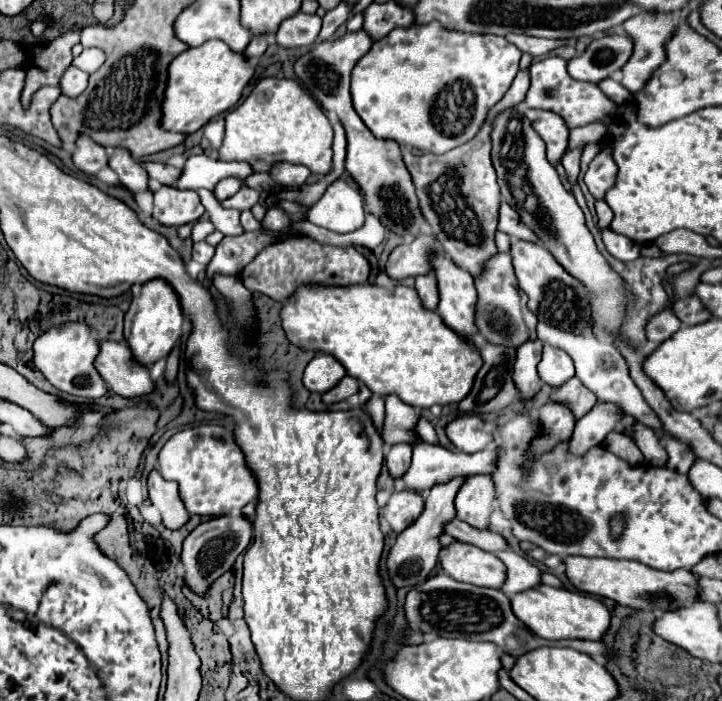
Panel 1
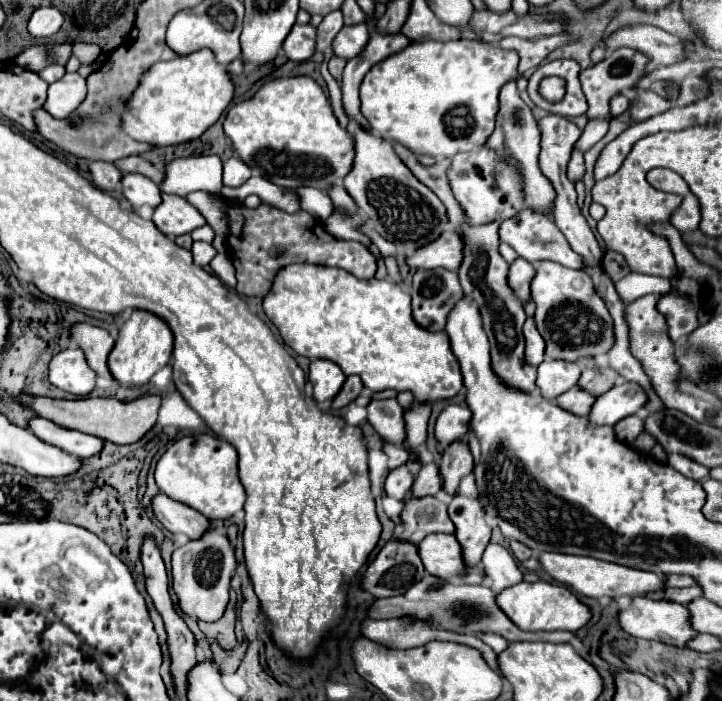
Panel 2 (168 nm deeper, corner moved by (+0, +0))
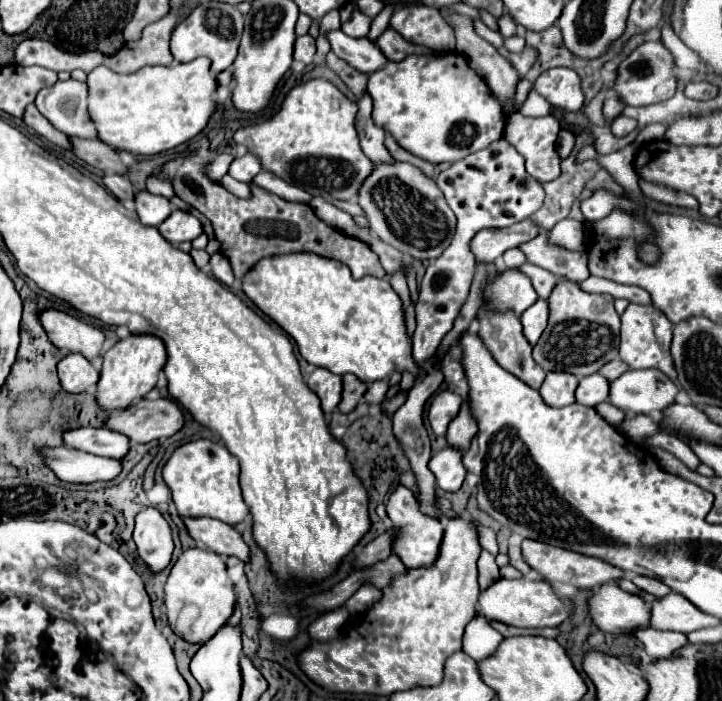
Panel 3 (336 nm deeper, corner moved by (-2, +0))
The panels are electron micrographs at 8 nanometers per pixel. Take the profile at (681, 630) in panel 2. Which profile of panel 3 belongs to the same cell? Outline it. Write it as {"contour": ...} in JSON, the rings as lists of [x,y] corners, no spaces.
{"contour":[[[605,584],[589,598],[589,612],[593,622],[603,632],[635,632],[651,628],[651,606],[629,592],[623,592],[617,584]]]}

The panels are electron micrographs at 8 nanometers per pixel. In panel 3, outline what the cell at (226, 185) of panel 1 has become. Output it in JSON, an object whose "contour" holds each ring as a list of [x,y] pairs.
{"contour":[[[245,154],[241,158],[235,158],[229,166],[229,176],[233,176],[235,180],[241,180],[241,182],[251,182],[255,174],[259,174],[261,170],[261,164],[259,160],[253,156],[253,154]]]}

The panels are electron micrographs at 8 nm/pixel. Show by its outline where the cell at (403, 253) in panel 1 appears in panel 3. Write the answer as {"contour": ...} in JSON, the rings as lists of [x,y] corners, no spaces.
{"contour":[[[531,220],[517,222],[509,228],[489,228],[475,234],[471,240],[471,252],[477,260],[477,264],[489,264],[495,262],[507,248],[515,248],[533,236],[539,234],[539,226]]]}

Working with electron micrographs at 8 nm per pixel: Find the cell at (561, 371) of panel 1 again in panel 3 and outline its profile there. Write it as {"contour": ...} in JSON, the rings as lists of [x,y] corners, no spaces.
{"contour":[[[549,372],[539,392],[549,406],[561,408],[575,402],[577,384],[579,384],[579,378],[569,372]]]}

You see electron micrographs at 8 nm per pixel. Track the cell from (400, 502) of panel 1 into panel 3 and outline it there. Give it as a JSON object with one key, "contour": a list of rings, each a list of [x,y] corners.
{"contour":[[[445,448],[439,454],[435,454],[429,460],[429,470],[435,476],[437,488],[447,490],[447,492],[457,492],[463,484],[463,478],[467,474],[463,462],[461,462],[461,450],[457,448]]]}

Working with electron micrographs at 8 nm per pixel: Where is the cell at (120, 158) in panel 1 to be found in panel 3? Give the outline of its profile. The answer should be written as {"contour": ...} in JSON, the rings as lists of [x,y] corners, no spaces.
{"contour":[[[149,190],[135,192],[135,210],[139,214],[141,224],[147,226],[159,226],[173,212],[169,200],[165,200],[163,196],[155,196]]]}

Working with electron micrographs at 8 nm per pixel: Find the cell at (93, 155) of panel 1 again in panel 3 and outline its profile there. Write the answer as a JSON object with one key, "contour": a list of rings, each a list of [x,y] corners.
{"contour":[[[107,174],[107,176],[103,176],[103,184],[105,184],[105,188],[107,190],[111,190],[121,202],[125,202],[125,200],[133,200],[133,186],[131,186],[131,182],[125,178],[125,176],[121,176],[121,174]]]}

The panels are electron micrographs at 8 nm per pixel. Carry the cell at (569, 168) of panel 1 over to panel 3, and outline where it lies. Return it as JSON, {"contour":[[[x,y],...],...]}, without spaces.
{"contour":[[[609,96],[609,98],[605,100],[605,104],[603,104],[603,116],[605,116],[607,120],[617,118],[617,116],[621,114],[621,110],[623,110],[623,104],[621,104],[621,100],[619,100],[617,96]]]}

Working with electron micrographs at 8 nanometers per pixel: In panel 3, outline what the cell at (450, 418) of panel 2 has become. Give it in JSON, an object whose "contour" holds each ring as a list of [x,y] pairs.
{"contour":[[[451,390],[437,394],[429,406],[429,422],[437,436],[445,436],[449,422],[459,414],[463,398]]]}

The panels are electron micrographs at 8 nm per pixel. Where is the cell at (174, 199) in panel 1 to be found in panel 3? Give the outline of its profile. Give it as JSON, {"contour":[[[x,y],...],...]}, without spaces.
{"contour":[[[175,210],[169,220],[165,220],[161,226],[159,226],[159,232],[163,234],[163,238],[167,238],[173,246],[177,246],[179,242],[185,242],[185,240],[193,240],[197,238],[203,228],[201,228],[201,222],[189,214],[189,212],[183,212],[183,210]]]}

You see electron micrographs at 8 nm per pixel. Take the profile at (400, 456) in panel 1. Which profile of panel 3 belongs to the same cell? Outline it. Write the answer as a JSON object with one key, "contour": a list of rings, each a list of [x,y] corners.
{"contour":[[[399,484],[393,494],[389,496],[389,502],[387,502],[387,514],[397,530],[397,542],[395,542],[395,554],[401,556],[401,562],[407,566],[407,568],[429,568],[437,556],[439,556],[439,546],[441,546],[441,540],[443,540],[443,526],[439,520],[433,520],[425,514],[419,512],[417,508],[417,502],[415,502],[415,496],[413,492]]]}

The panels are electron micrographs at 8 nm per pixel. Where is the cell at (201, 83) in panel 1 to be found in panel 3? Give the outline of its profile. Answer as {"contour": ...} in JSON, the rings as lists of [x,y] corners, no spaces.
{"contour":[[[201,56],[201,58],[195,58],[193,62],[185,62],[185,64],[171,64],[171,66],[145,66],[141,68],[139,72],[135,74],[127,74],[127,76],[119,76],[115,74],[113,70],[109,70],[107,66],[97,66],[95,70],[89,72],[87,76],[87,86],[89,86],[89,114],[93,116],[93,122],[97,124],[97,132],[101,136],[101,142],[113,146],[113,148],[121,148],[121,150],[127,150],[127,152],[133,152],[133,154],[145,154],[145,156],[151,156],[151,154],[159,154],[159,152],[165,152],[165,150],[171,150],[183,142],[189,142],[191,138],[195,138],[211,120],[211,116],[217,112],[217,100],[215,100],[215,90],[217,90],[217,76],[211,72],[211,60]]]}

